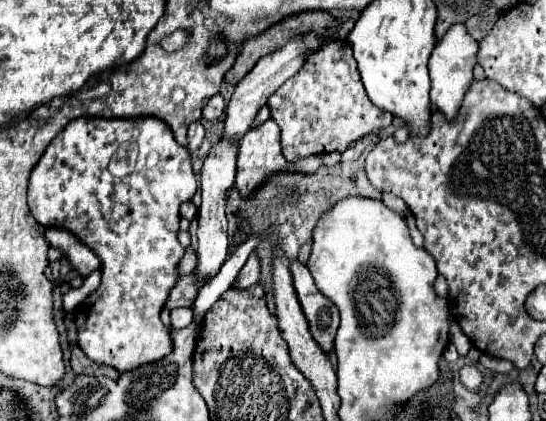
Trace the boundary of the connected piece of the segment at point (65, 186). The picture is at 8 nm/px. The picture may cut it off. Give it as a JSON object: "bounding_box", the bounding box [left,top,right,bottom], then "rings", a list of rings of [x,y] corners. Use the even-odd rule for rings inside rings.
{"bounding_box":[27,117,197,371],"rings":[[[77,117],[69,121],[65,129],[49,143],[33,167],[29,175],[27,199],[35,221],[41,227],[55,227],[73,233],[101,261],[101,285],[73,313],[77,343],[89,359],[107,363],[117,371],[129,371],[145,363],[153,363],[171,351],[171,331],[161,323],[159,313],[167,303],[171,289],[179,281],[177,267],[185,255],[185,247],[181,247],[177,241],[181,221],[179,207],[185,201],[191,201],[195,191],[197,179],[191,169],[189,151],[175,141],[171,127],[159,117]],[[125,143],[137,147],[137,161],[133,173],[117,179],[109,173],[107,165],[119,145]]]}

